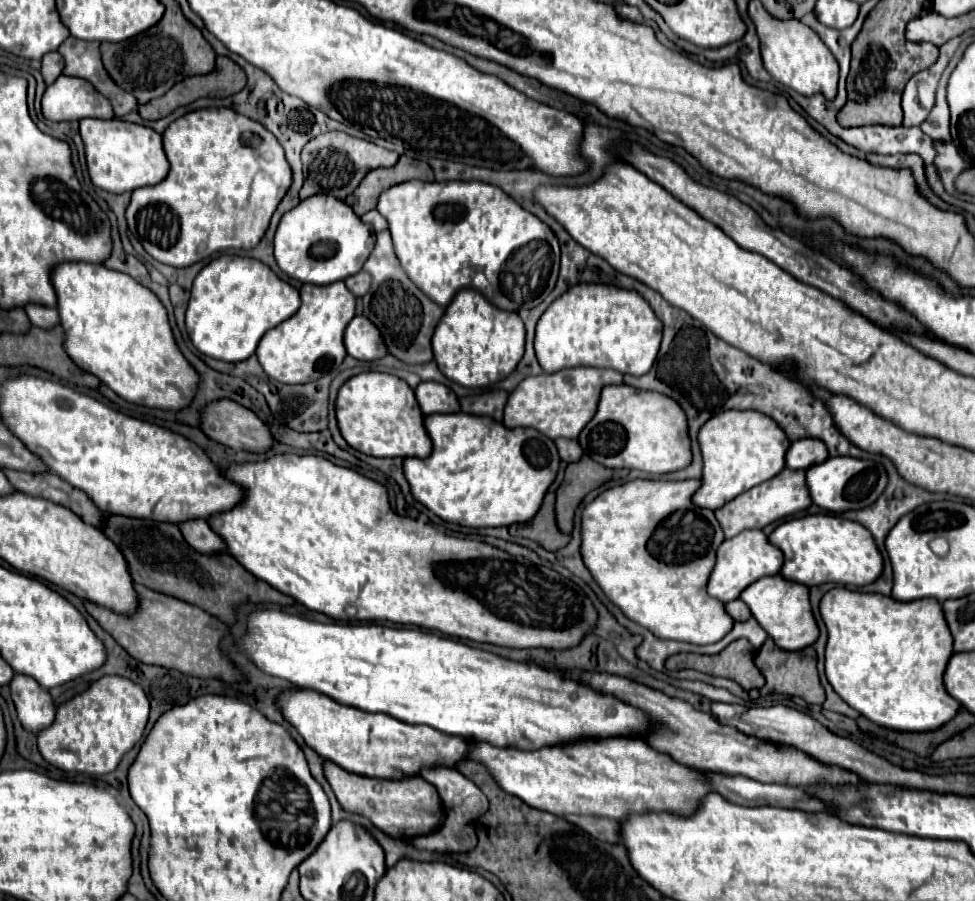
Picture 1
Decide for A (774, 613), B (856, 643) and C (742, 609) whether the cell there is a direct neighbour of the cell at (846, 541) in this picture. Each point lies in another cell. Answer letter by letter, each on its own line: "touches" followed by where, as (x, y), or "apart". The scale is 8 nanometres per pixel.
A: touches (793, 580)
B: touches (845, 585)
C: apart

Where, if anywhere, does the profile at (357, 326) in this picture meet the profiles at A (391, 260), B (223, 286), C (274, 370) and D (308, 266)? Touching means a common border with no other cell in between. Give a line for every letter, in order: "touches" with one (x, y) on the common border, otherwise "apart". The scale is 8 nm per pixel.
A: touches (379, 331)
B: apart
C: touches (343, 337)
D: apart

